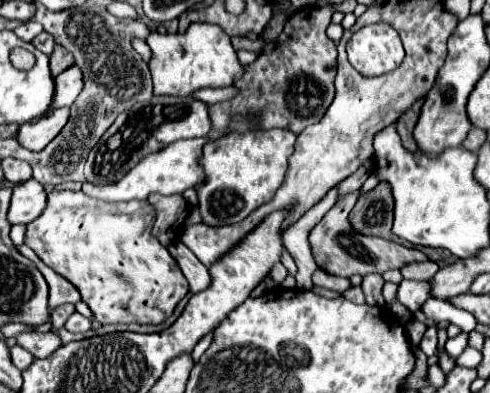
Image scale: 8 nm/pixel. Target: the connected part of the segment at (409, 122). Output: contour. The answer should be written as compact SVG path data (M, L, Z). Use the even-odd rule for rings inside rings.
M418 100L418 102L398 120L398 124L396 124L398 134L400 134L400 138L402 138L402 144L404 144L404 148L410 150L410 152L416 152L416 150L418 150L416 140L414 140L414 136L412 136L412 130L414 130L414 126L416 126L416 122L418 122L420 110L422 110L422 100Z

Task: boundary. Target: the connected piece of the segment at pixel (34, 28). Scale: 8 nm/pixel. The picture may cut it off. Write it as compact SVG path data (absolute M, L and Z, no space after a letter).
M30 20L30 22L24 22L24 24L20 24L16 30L14 30L14 34L18 36L18 38L22 38L24 42L30 42L34 36L38 36L42 32L42 26L38 24L38 22L34 22L34 20Z

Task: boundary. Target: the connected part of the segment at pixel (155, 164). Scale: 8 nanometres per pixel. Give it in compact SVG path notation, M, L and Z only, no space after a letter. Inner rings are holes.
M210 136L196 138L196 140L176 140L168 146L164 146L158 152L152 152L144 156L120 182L110 184L110 186L94 186L94 184L84 184L82 192L88 196L106 200L106 202L126 202L126 200L146 200L150 194L182 194L188 188L196 188L204 182L204 170L200 166L202 158L202 148L206 142L210 142Z

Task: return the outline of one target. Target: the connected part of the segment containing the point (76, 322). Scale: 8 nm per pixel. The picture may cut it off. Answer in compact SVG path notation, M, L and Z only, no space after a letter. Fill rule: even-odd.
M74 312L74 314L68 318L68 322L66 322L66 330L68 330L68 332L88 332L90 328L92 328L90 320L84 318L84 316L78 314L78 312Z

